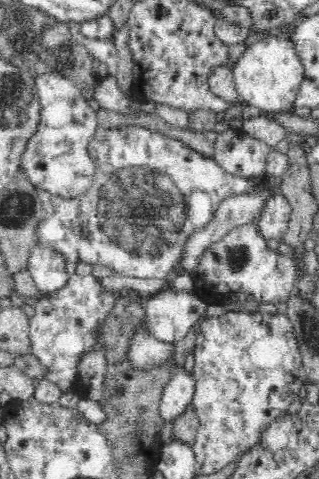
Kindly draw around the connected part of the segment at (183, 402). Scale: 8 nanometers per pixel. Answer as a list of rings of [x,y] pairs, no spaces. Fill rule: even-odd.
[[[178,369],[165,385],[163,396],[155,406],[157,415],[162,417],[164,423],[170,423],[180,417],[186,407],[191,405],[194,393],[195,381],[192,373],[184,369]]]

